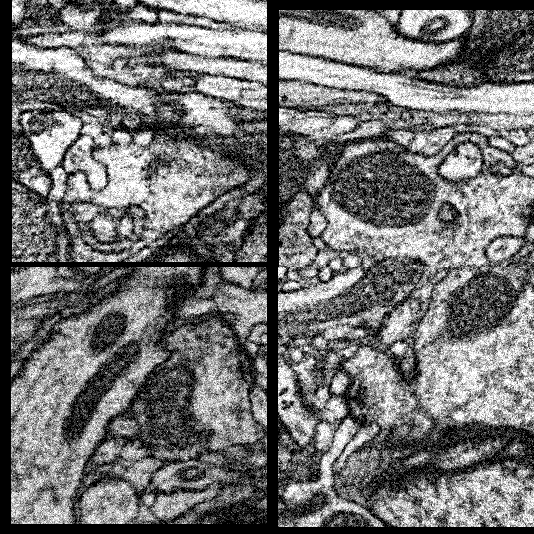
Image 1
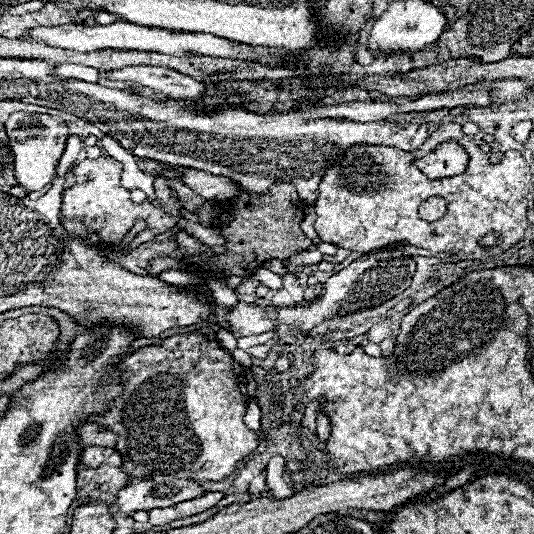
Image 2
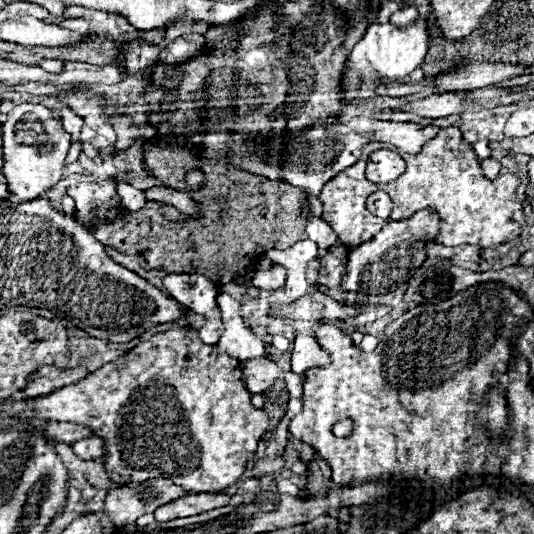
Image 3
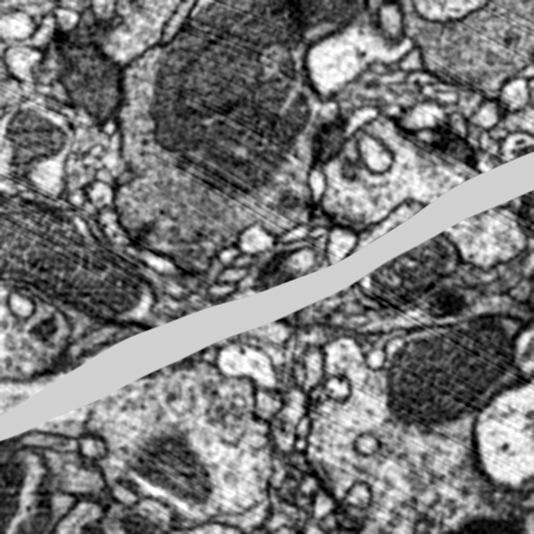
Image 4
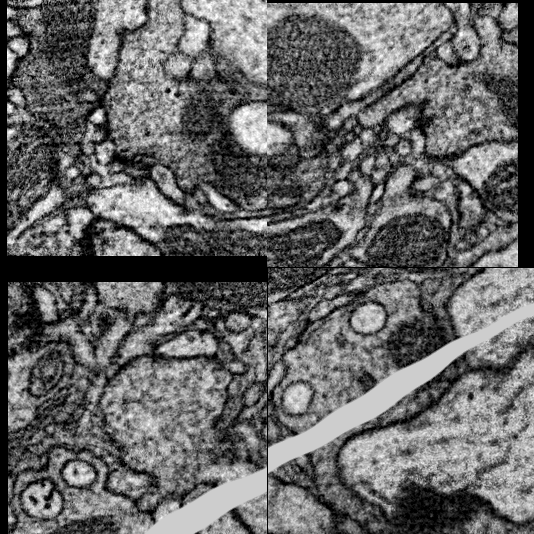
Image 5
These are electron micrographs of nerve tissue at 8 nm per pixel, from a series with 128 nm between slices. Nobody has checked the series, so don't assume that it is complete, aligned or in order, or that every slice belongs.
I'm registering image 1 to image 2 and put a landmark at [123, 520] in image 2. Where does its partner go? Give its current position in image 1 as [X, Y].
[133, 509]

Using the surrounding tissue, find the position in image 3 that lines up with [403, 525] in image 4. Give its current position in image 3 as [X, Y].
[393, 503]

